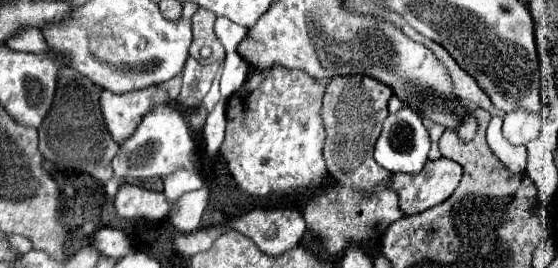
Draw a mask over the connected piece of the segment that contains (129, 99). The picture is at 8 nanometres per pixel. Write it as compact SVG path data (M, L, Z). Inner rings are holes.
M146 87L140 91L128 91L128 93L112 93L102 91L100 93L100 107L102 117L106 123L108 133L116 143L126 141L142 121L142 115L154 107L154 103L168 103L168 93L162 87Z

